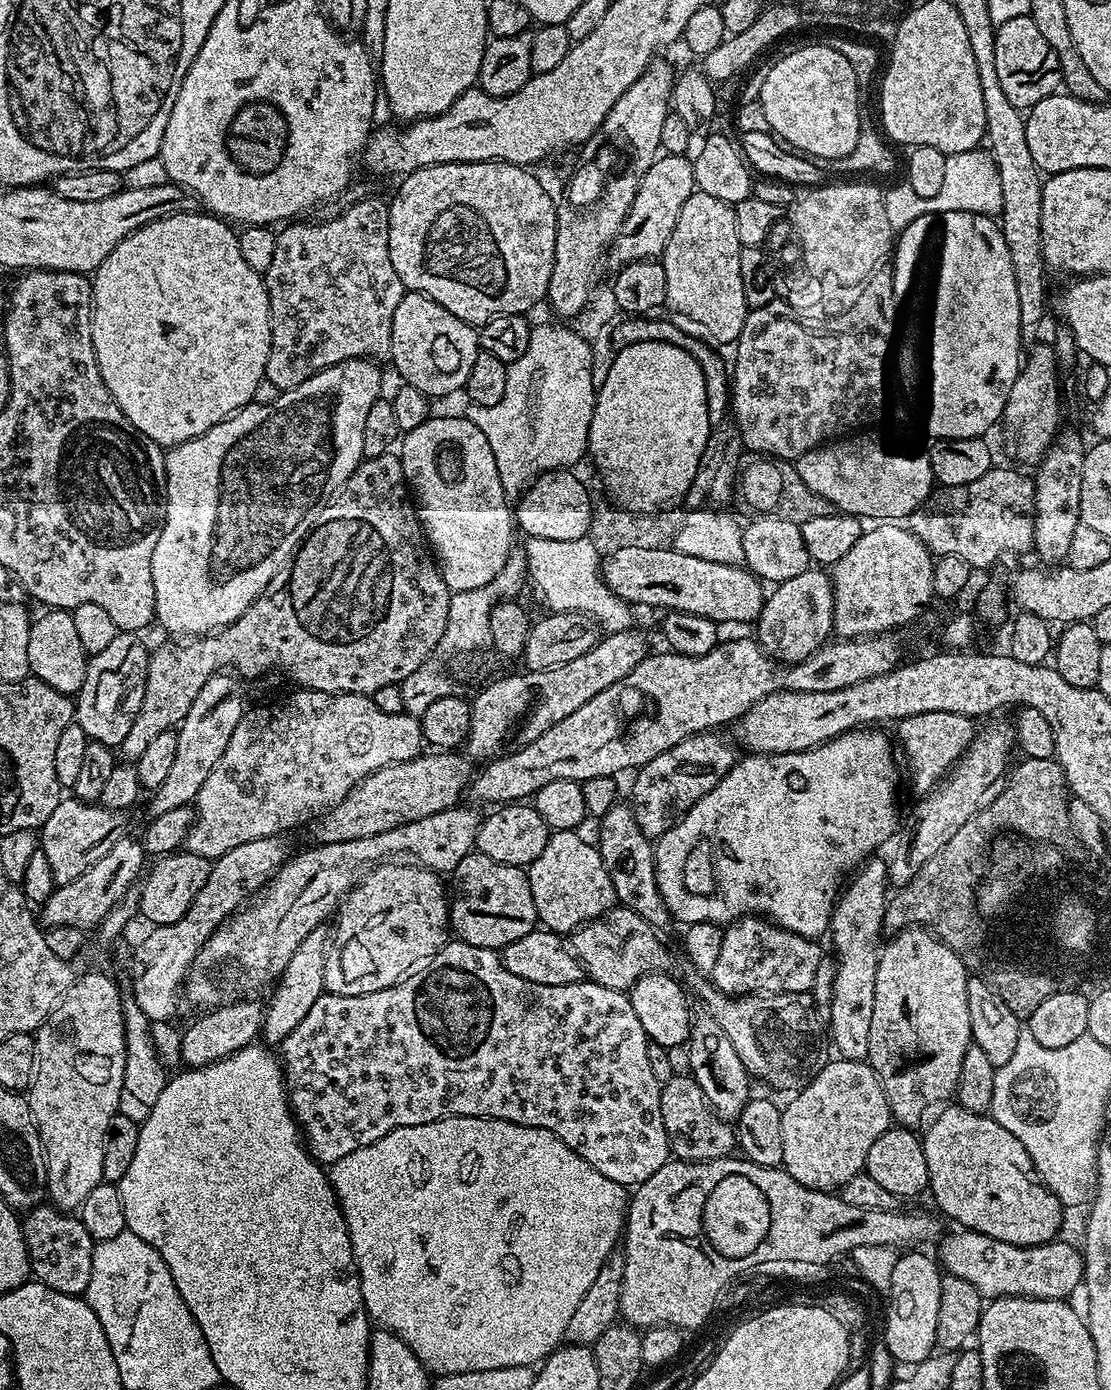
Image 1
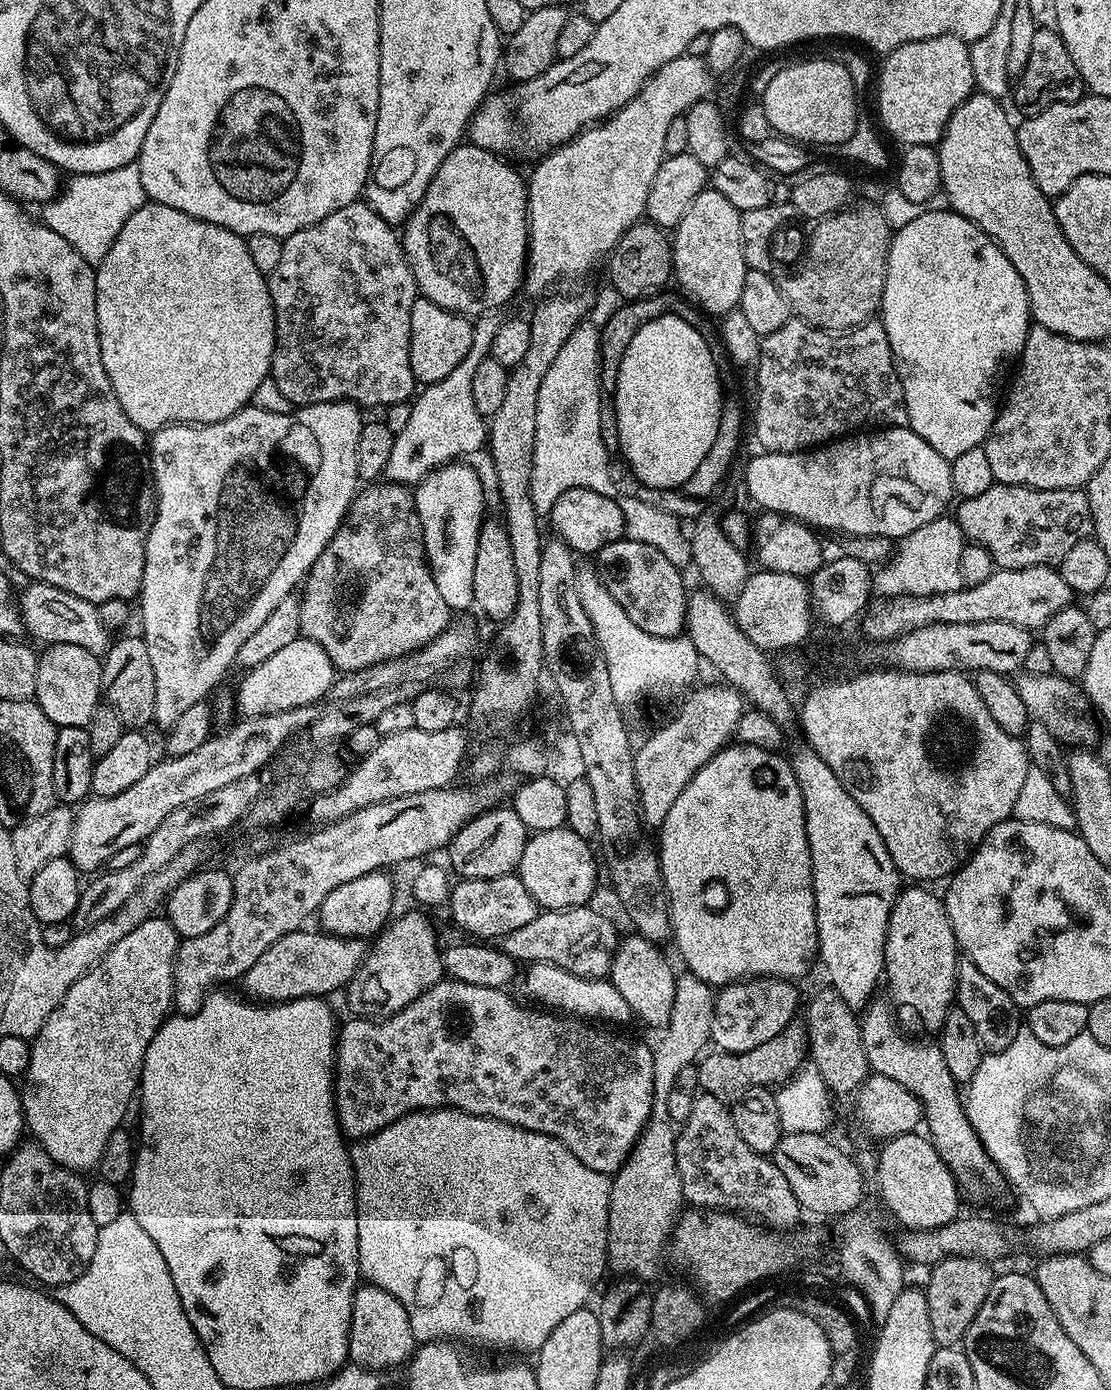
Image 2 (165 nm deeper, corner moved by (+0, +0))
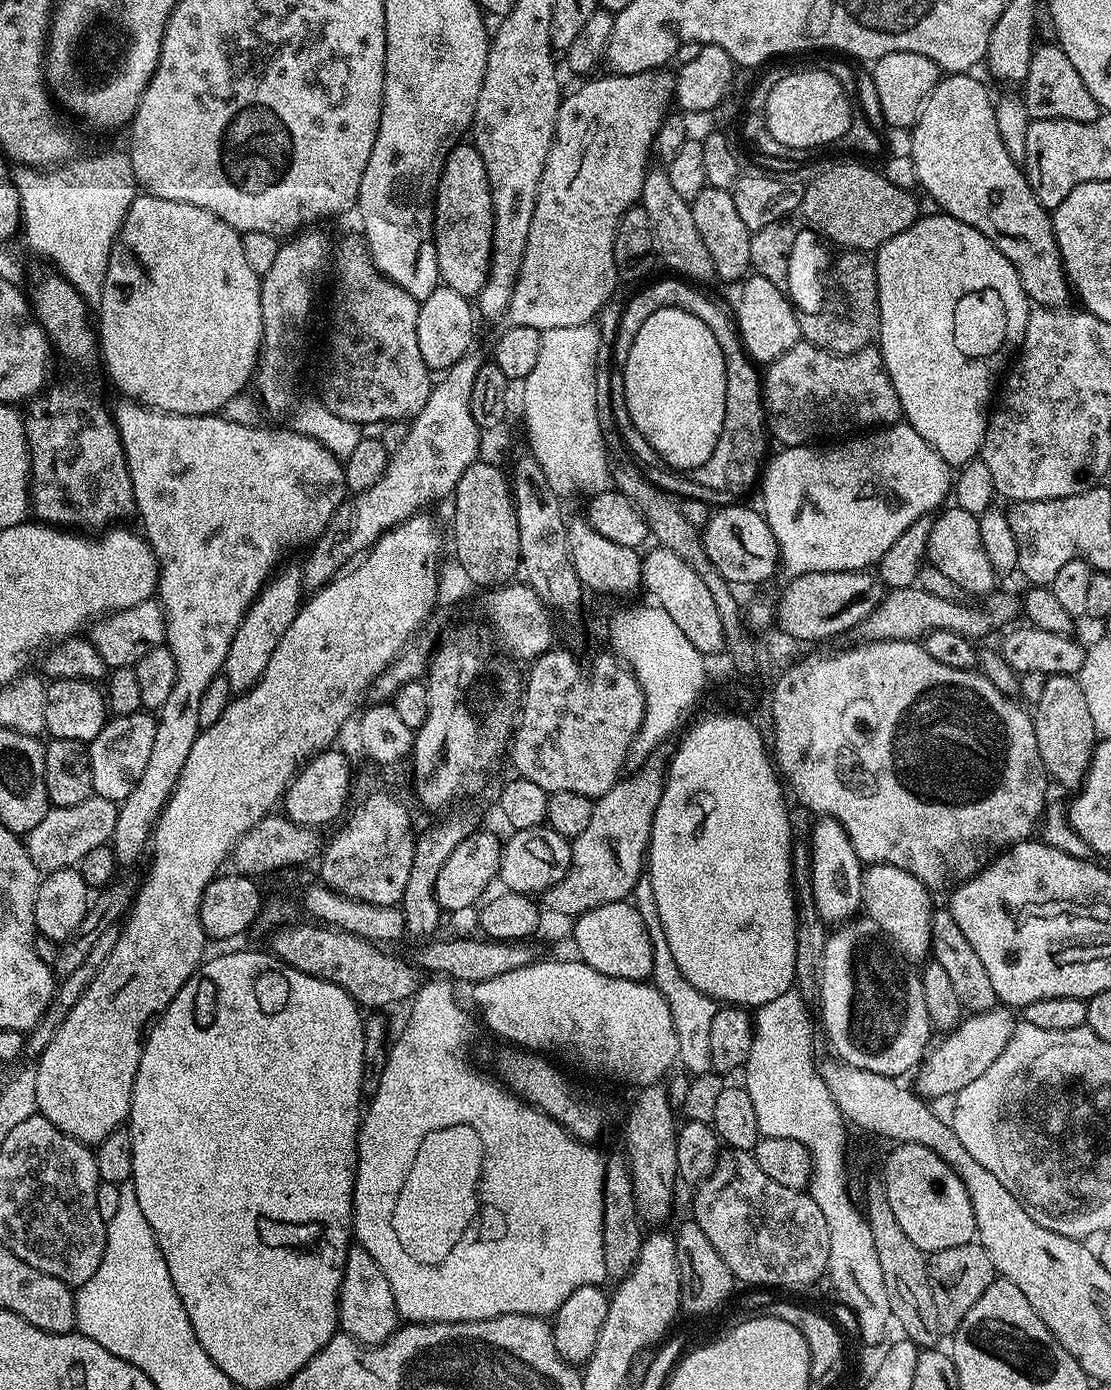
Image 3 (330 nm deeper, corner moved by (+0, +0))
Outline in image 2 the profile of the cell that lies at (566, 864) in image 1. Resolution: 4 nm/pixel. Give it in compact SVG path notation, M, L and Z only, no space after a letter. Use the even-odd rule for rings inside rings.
M567 826L558 830L542 830L529 835L526 850L522 850L522 858L518 875L522 886L530 890L530 898L544 910L562 910L563 908L582 908L589 903L588 900L596 892L596 856L592 853L593 845L584 840L574 830Z

